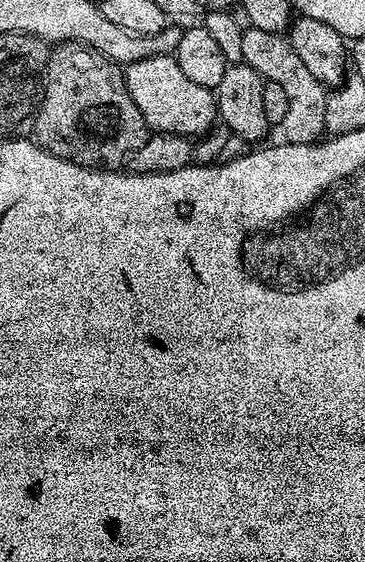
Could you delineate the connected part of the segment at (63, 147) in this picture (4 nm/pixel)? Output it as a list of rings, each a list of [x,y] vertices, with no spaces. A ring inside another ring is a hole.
[[[61,43],[49,54],[32,136],[36,144],[59,159],[67,159],[84,169],[117,171],[130,153],[143,147],[147,126],[139,107],[135,107],[135,99],[127,91],[124,72],[114,62],[94,53],[88,45]]]

